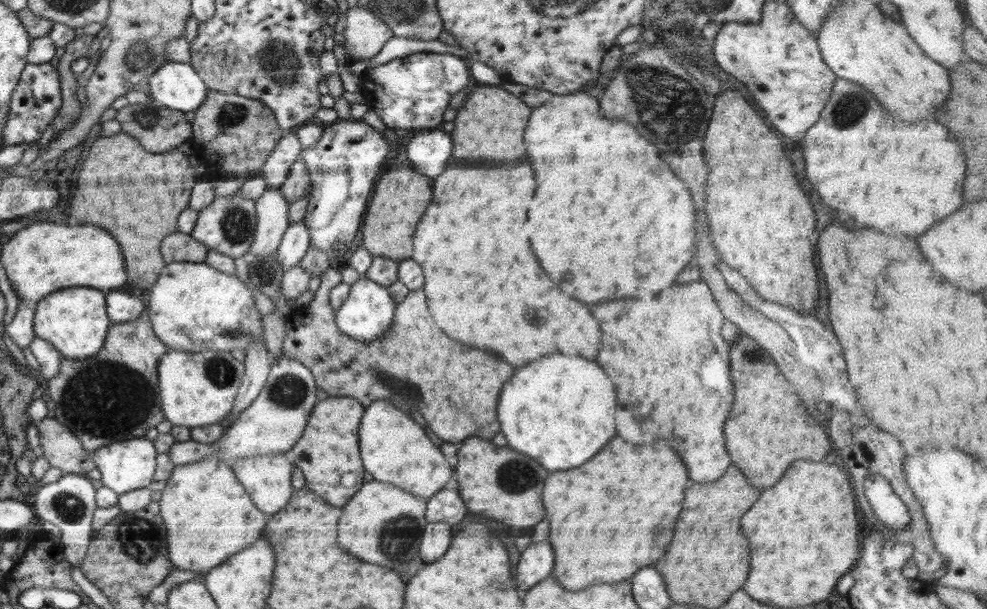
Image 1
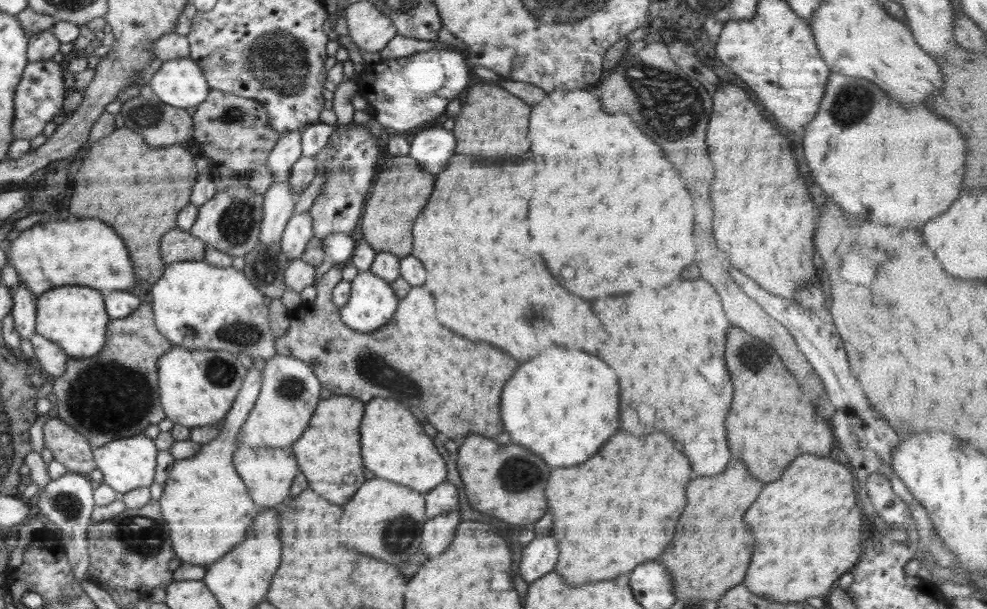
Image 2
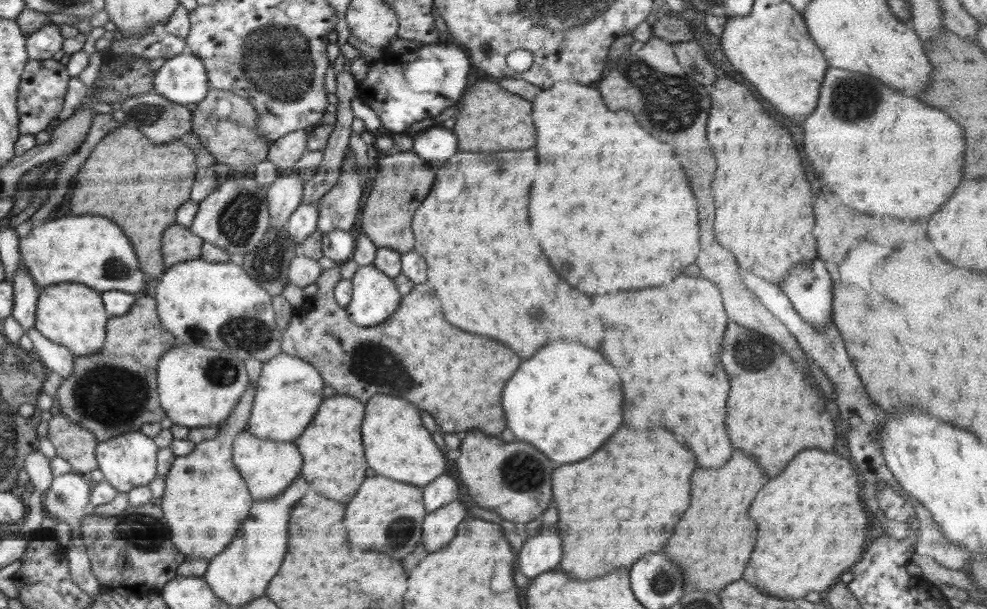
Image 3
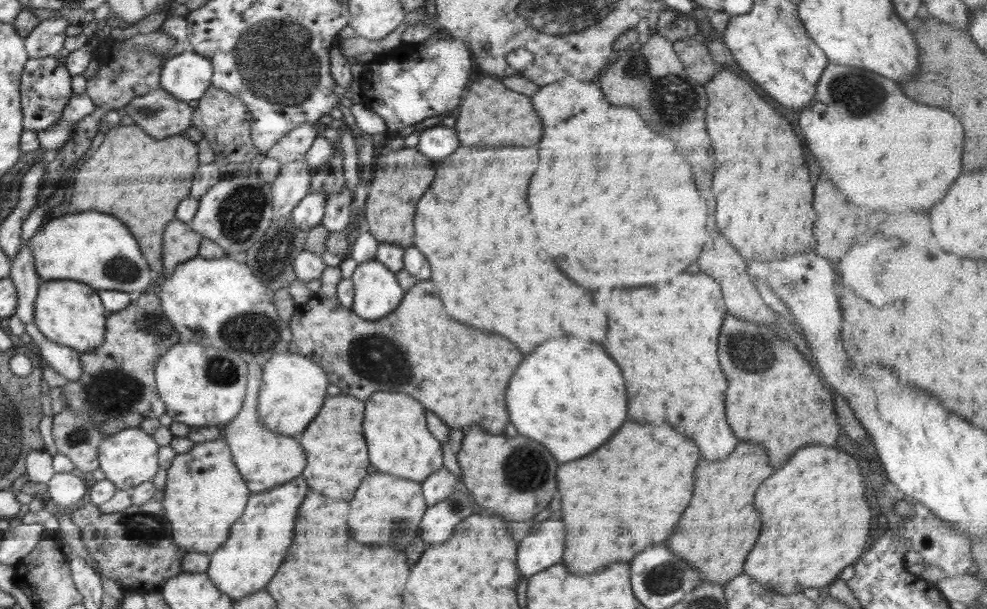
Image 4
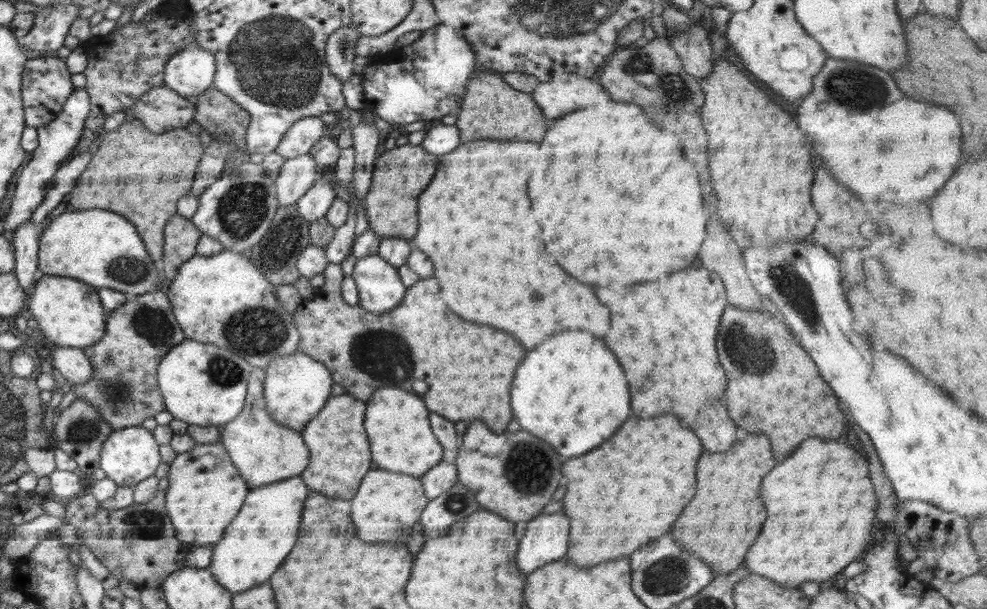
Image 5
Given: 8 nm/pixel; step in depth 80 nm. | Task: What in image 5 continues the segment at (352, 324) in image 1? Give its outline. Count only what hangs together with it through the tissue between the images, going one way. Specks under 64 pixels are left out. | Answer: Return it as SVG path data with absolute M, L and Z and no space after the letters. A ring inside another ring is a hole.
M378 254L358 258L351 275L358 289L357 305L375 314L398 306L407 288L402 284L397 269Z

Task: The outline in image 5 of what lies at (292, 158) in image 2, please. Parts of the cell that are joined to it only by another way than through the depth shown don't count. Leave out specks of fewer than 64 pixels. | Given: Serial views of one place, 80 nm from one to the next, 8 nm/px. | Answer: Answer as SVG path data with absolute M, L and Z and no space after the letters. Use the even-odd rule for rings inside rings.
M306 117L296 121L273 152L285 160L307 154L324 136L326 126L320 117Z

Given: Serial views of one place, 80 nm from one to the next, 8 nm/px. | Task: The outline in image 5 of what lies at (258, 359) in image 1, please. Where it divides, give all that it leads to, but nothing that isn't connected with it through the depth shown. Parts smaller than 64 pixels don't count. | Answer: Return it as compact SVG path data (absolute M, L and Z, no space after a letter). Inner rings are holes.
M221 442L197 444L192 450L177 454L165 483L165 507L176 528L176 537L194 547L213 547L220 541L250 491Z

